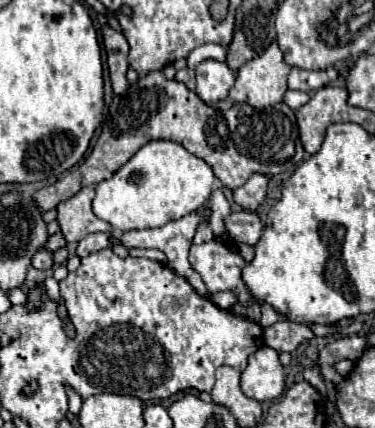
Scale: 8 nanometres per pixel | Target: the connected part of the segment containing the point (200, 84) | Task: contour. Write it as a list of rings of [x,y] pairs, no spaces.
[[[204,60],[196,66],[196,94],[212,106],[218,100],[224,100],[234,86],[234,72],[226,62]]]

